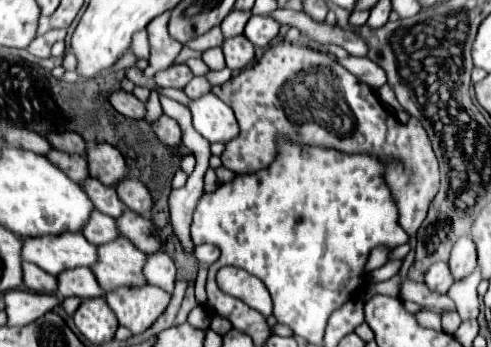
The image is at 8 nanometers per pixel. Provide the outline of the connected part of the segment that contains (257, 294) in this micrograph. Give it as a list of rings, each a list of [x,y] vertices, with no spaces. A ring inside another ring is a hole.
[[[232,266],[222,268],[218,272],[218,286],[260,314],[272,314],[272,298],[268,288],[262,284],[262,280],[250,276],[248,272]]]

